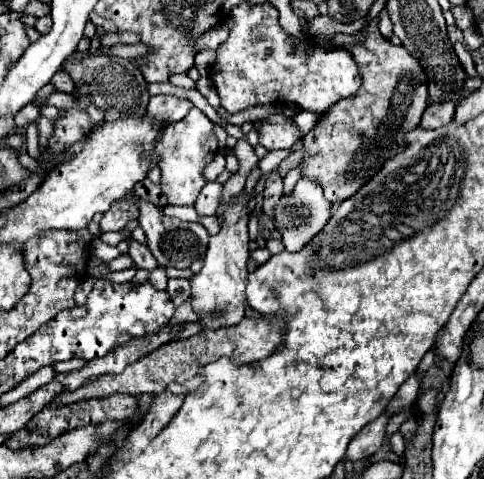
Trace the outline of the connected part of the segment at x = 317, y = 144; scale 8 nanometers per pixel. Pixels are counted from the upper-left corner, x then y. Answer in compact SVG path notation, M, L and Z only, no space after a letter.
M377 18L367 26L365 44L353 46L349 48L349 52L353 54L359 66L362 77L361 87L357 90L357 94L335 102L325 114L321 114L315 128L303 138L303 152L305 152L305 158L301 162L303 176L309 176L321 182L325 190L325 198L329 198L329 202L333 204L339 204L345 198L353 196L363 186L365 180L369 180L373 174L377 174L377 170L381 170L385 160L393 158L397 152L401 152L407 146L403 132L409 132L419 126L421 116L429 104L427 76L423 68L403 46L395 46L381 36L377 28Z

